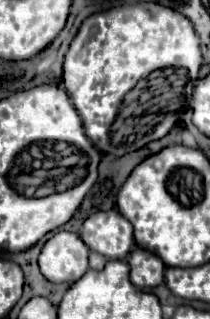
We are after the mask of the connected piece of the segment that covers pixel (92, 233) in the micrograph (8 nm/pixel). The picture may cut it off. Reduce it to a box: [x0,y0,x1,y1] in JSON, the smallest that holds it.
[80,209,134,259]

